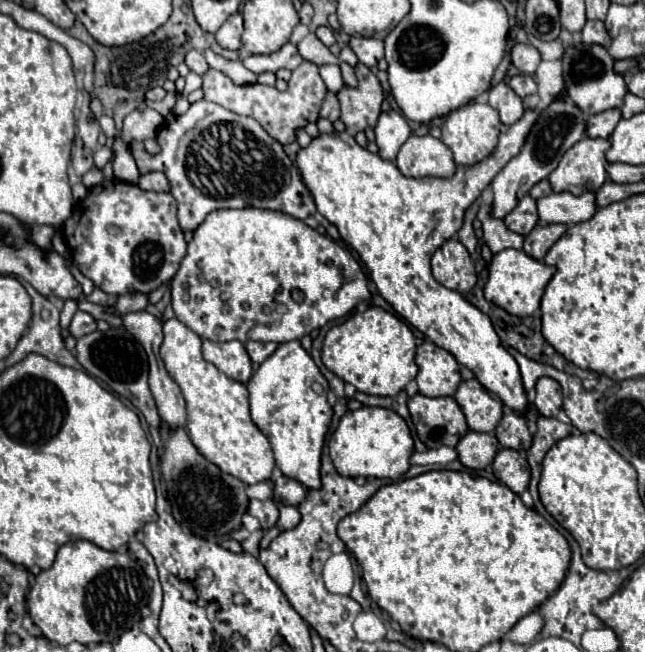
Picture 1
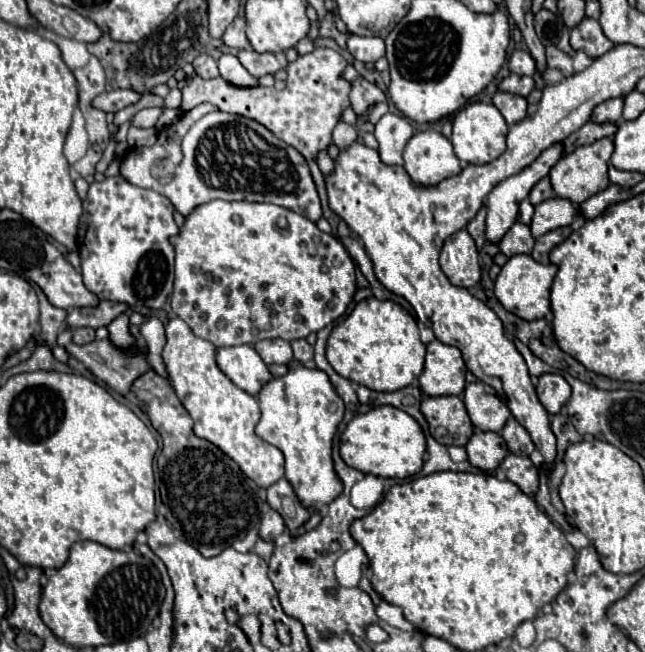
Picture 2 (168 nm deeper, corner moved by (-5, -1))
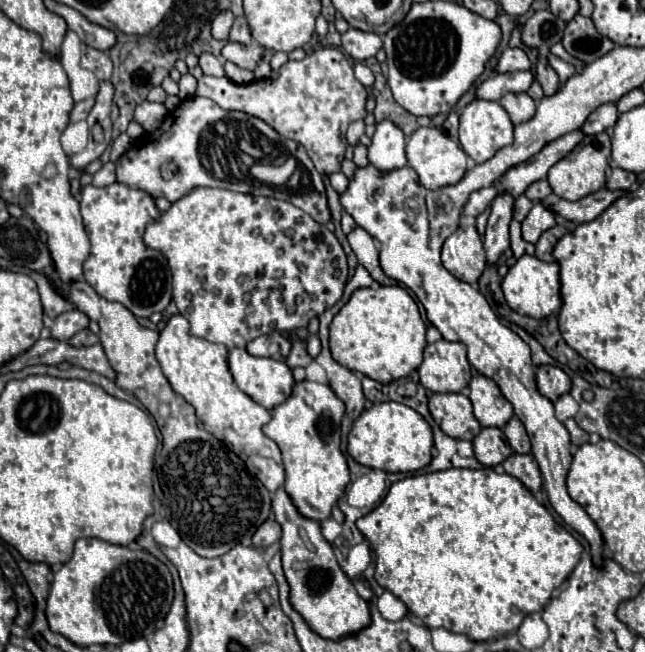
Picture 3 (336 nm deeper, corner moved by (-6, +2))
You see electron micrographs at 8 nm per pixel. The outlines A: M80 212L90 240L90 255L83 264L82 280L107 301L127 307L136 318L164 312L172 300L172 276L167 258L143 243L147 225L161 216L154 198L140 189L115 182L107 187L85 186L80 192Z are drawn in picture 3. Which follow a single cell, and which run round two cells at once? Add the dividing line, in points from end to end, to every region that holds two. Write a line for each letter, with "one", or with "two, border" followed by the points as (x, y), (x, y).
A: one

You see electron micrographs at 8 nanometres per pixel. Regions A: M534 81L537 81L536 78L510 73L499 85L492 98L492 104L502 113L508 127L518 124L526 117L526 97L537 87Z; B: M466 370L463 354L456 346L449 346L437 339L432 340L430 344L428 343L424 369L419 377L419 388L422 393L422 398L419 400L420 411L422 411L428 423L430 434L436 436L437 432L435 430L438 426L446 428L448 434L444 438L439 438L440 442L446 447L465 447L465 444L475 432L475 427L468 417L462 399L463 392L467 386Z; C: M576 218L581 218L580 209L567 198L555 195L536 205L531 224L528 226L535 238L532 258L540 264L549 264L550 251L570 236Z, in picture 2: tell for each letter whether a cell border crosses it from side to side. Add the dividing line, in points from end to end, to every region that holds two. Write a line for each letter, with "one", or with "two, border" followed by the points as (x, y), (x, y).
A: two, border (498, 90), (517, 93), (525, 97)
B: two, border (422, 396), (452, 394), (461, 397)
C: two, border (573, 226), (563, 225), (546, 231), (535, 238)

